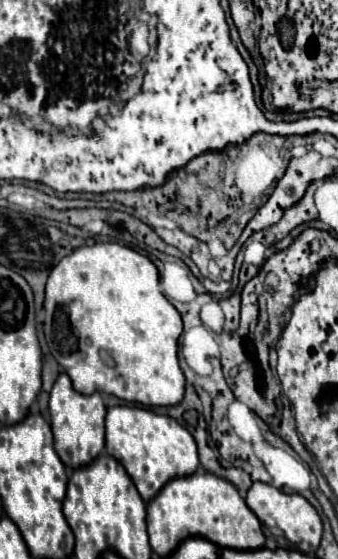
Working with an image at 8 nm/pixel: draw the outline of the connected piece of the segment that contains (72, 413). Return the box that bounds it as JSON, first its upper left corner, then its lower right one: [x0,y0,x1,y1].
[50,374,106,470]

